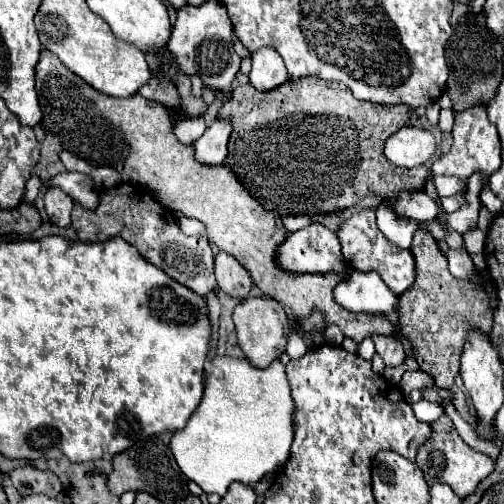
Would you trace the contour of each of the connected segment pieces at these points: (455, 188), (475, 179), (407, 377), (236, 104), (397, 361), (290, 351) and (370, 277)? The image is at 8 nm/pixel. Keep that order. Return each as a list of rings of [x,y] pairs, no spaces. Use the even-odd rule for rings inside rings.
[[[432,176],[434,186],[438,196],[454,196],[454,194],[462,194],[464,192],[464,182],[454,178],[454,176]]]
[[[472,174],[472,178],[468,180],[468,200],[478,200],[478,194],[480,194],[480,188],[482,188],[482,176],[480,174]]]
[[[416,370],[416,372],[404,372],[402,376],[402,392],[408,394],[410,390],[418,390],[418,388],[424,388],[428,386],[428,382],[432,380],[432,376],[428,376],[426,372],[422,370]]]
[[[304,76],[300,80],[288,80],[284,82],[286,86],[278,86],[270,92],[258,92],[254,90],[250,84],[238,86],[232,96],[224,102],[220,116],[226,116],[232,120],[234,130],[230,136],[230,144],[228,144],[228,166],[232,168],[232,172],[236,174],[236,178],[248,188],[248,192],[268,210],[278,210],[280,214],[306,214],[306,212],[328,212],[328,210],[338,210],[338,208],[350,208],[356,206],[364,196],[368,194],[378,194],[382,196],[382,200],[394,200],[398,192],[402,190],[420,190],[424,188],[426,182],[426,170],[398,170],[394,164],[388,164],[386,156],[384,156],[384,142],[390,134],[394,134],[396,130],[400,130],[402,126],[406,126],[408,122],[408,106],[388,106],[388,104],[370,104],[364,100],[356,100],[352,96],[352,92],[340,84],[340,82],[326,82],[318,76]]]
[[[372,336],[374,346],[376,346],[376,354],[384,360],[386,366],[400,366],[406,358],[404,348],[398,340],[394,340],[392,336]]]
[[[292,332],[292,334],[290,334],[290,340],[288,340],[288,346],[286,346],[286,354],[288,354],[290,358],[300,358],[306,350],[308,350],[308,348],[306,348],[304,338],[302,338],[298,332]]]
[[[350,270],[350,278],[340,282],[334,288],[334,298],[340,306],[350,308],[352,312],[372,312],[372,314],[388,314],[398,308],[398,294],[390,292],[390,288],[382,282],[382,278],[376,272],[356,272]]]

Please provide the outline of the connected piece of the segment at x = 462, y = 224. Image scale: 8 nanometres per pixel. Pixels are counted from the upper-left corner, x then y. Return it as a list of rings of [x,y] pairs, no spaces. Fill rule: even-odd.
[[[466,202],[460,210],[456,212],[446,212],[446,222],[460,234],[468,232],[470,228],[476,228],[478,222],[478,212],[480,212],[480,202]]]

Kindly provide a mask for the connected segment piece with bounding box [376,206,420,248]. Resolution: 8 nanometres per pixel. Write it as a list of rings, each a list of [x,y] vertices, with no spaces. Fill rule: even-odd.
[[[378,208],[378,226],[384,232],[384,236],[388,240],[392,240],[394,244],[398,244],[400,248],[410,248],[412,244],[412,236],[418,230],[418,222],[406,216],[398,216],[394,212],[390,212],[388,208]]]

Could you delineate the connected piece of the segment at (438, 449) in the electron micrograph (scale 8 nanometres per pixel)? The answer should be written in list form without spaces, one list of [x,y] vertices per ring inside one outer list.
[[[444,414],[438,420],[430,422],[432,434],[430,440],[426,440],[426,444],[422,444],[422,448],[418,448],[416,452],[416,464],[422,468],[424,472],[424,480],[428,484],[436,484],[436,482],[444,482],[448,484],[458,498],[466,498],[468,494],[472,494],[478,486],[480,480],[484,480],[492,470],[494,470],[494,460],[488,458],[482,452],[472,450],[456,432],[452,420]]]

